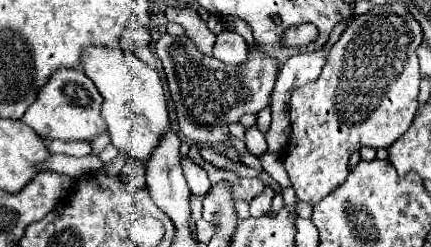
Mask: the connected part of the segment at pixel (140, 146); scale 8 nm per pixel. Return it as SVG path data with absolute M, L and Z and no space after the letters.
M85 47L81 55L85 75L103 95L101 115L107 123L111 143L121 153L131 153L137 161L147 161L163 133L169 129L165 91L157 69L121 47Z

